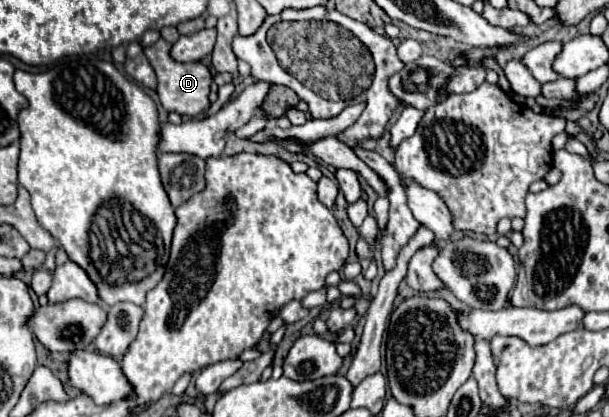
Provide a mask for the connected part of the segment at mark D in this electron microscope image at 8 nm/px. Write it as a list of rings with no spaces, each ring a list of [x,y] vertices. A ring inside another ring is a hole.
[[[158,39],[152,47],[146,47],[144,53],[150,61],[150,65],[156,71],[158,77],[158,97],[160,103],[166,111],[176,111],[178,115],[186,115],[186,117],[198,117],[200,113],[204,113],[210,107],[208,95],[210,95],[210,83],[212,83],[212,75],[208,71],[206,65],[202,63],[178,63],[170,57],[170,43],[164,39]]]

